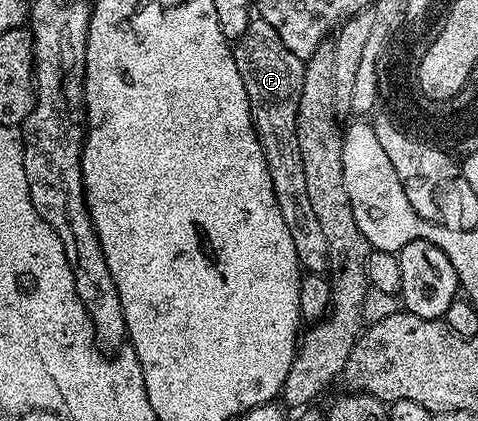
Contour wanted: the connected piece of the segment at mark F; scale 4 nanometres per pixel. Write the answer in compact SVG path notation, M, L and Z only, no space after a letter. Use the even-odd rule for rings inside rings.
M258 18L252 19L245 34L234 41L233 51L237 70L245 82L251 118L261 142L261 150L265 154L275 197L289 226L289 234L293 234L297 258L308 273L326 273L329 268L329 253L325 233L317 223L313 206L309 206L309 194L305 190L305 170L301 166L301 154L297 146L297 106L301 102L305 61L297 58L297 54L293 54L293 50L289 50L285 42L281 42L277 30L273 30L269 22Z

